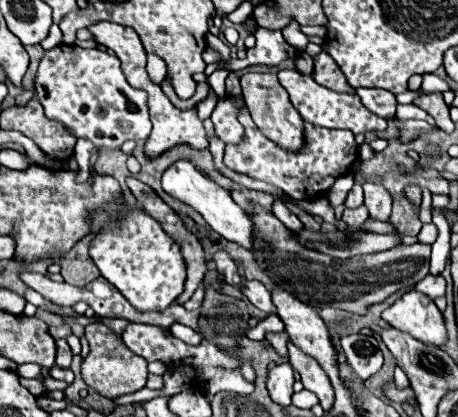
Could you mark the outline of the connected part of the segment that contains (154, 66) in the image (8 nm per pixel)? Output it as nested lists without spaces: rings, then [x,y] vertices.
[[[155,54],[147,56],[146,70],[150,80],[157,85],[160,85],[167,75],[165,62]]]

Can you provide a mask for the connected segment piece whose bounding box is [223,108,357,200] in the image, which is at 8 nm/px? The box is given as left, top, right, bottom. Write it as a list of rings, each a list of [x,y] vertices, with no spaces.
[[[241,108],[237,112],[237,116],[245,128],[245,140],[241,144],[225,146],[223,164],[235,172],[263,180],[263,182],[283,190],[285,194],[289,194],[295,200],[303,200],[303,198],[313,200],[321,194],[327,194],[329,188],[333,186],[333,182],[341,174],[345,174],[345,166],[349,170],[349,166],[357,160],[357,144],[355,144],[353,132],[325,128],[304,121],[305,144],[303,148],[291,152],[291,150],[279,148],[275,142],[271,142],[267,136],[263,136],[259,132],[259,128],[255,126],[255,122],[251,120],[247,108]]]

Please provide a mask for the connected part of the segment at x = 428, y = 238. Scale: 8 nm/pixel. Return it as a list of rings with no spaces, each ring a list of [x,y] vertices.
[[[431,222],[431,224],[425,224],[423,226],[423,230],[419,232],[419,240],[425,242],[425,244],[433,244],[437,240],[437,234],[439,234],[437,232],[437,226]]]

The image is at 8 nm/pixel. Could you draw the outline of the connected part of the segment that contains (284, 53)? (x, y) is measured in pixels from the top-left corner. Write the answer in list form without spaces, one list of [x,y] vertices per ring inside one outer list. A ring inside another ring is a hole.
[[[259,28],[255,32],[257,44],[255,48],[247,50],[247,58],[230,59],[221,64],[214,62],[208,64],[204,73],[210,76],[216,69],[227,68],[232,72],[243,70],[247,66],[253,64],[265,64],[265,66],[277,66],[279,62],[287,60],[287,58],[295,58],[297,50],[293,46],[289,46],[283,40],[283,34],[279,30],[267,30],[267,28]]]

